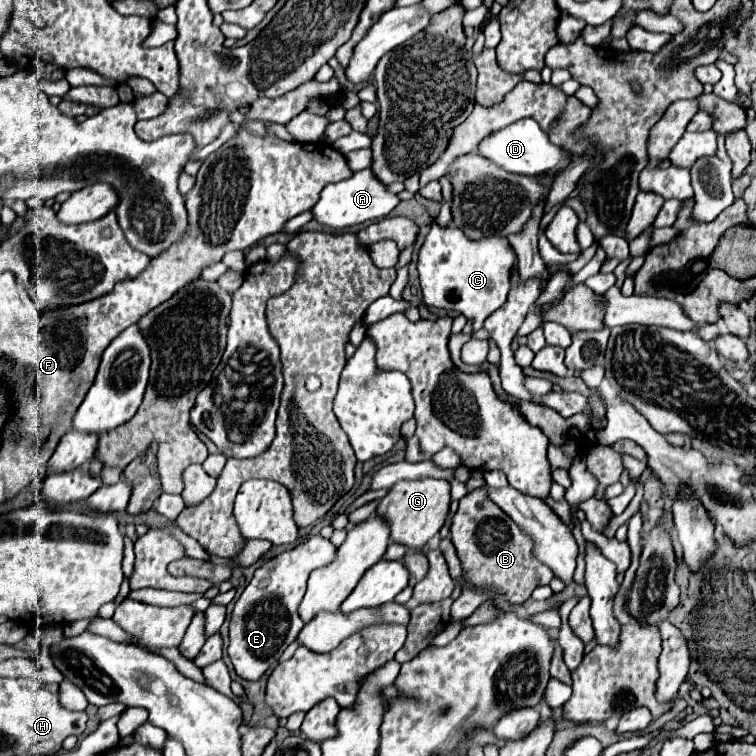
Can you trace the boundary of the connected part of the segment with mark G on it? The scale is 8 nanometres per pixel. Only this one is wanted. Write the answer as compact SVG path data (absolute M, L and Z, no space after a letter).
M419 479L399 481L377 505L377 515L389 523L391 541L401 543L407 549L423 549L427 541L439 533L449 511L451 483L445 479Z

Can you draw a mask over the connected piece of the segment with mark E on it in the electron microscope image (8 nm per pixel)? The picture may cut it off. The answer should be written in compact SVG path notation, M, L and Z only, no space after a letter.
M315 535L303 545L265 561L255 571L251 583L245 587L243 595L233 607L229 627L229 657L233 661L235 673L241 679L257 681L269 667L277 665L287 645L297 639L299 631L303 629L303 621L299 619L297 607L305 595L307 577L313 569L331 563L335 555L337 547L329 539Z

